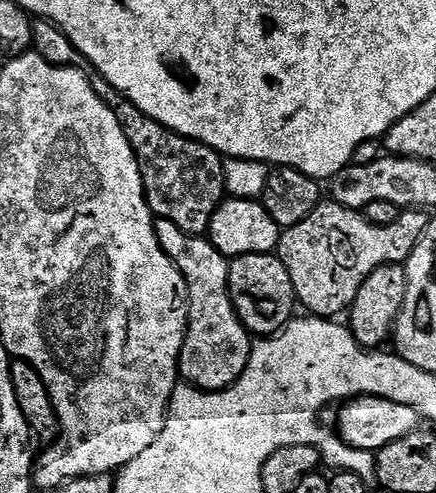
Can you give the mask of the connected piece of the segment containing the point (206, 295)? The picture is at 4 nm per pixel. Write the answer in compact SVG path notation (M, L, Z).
M155 218L156 237L166 256L180 269L190 294L190 320L178 358L178 370L187 384L204 391L230 387L244 373L250 360L252 336L240 321L230 296L230 259L220 254L209 238L190 235L172 221Z

